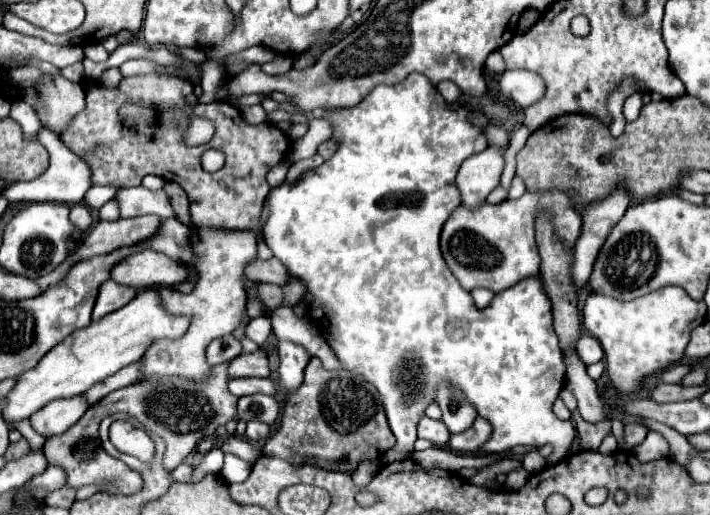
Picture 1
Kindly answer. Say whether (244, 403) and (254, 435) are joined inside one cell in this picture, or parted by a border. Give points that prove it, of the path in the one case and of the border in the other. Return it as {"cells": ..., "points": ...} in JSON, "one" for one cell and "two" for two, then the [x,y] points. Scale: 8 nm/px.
{"cells":"two","points":[[247,423],[251,421],[263,422],[264,424],[269,424],[269,427],[271,429]]}

